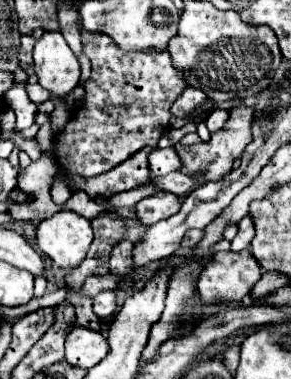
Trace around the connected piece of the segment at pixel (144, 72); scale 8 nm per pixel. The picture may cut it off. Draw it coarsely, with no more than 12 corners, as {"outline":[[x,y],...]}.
{"outline":[[79,23],[91,77],[55,135],[91,177],[157,147],[187,87],[171,55],[123,51]]}

